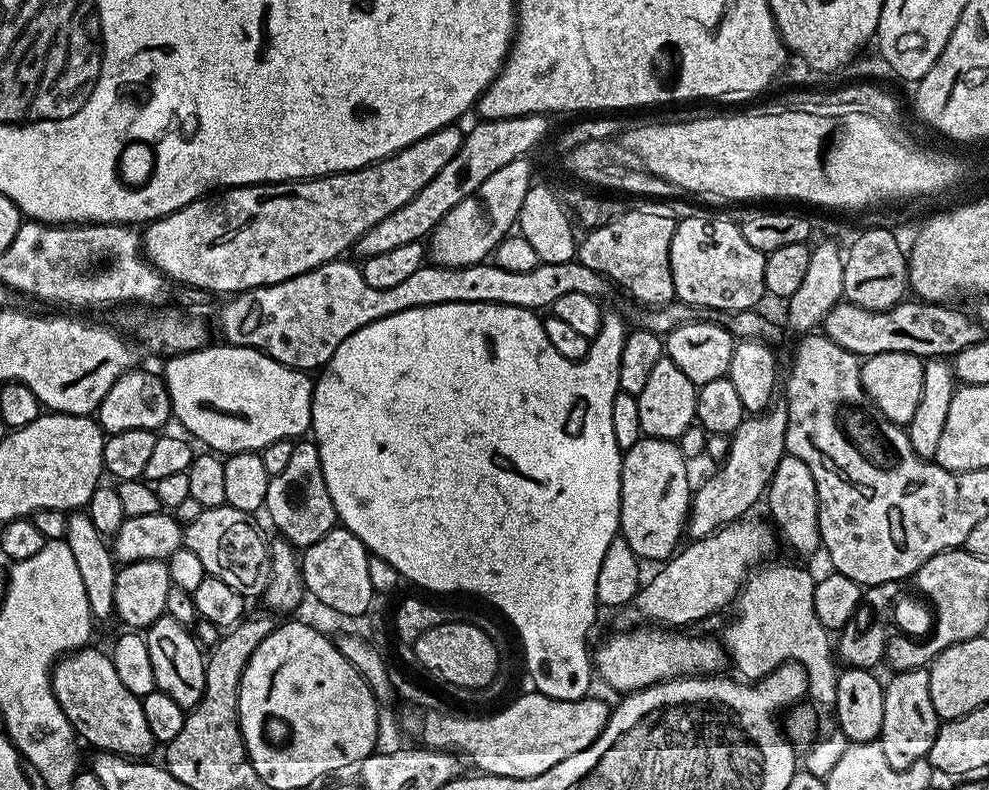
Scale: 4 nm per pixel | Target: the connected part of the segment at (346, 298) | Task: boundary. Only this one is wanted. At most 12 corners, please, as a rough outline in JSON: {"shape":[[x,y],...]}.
{"shape":[[577,259],[526,274],[425,263],[390,290],[332,260],[228,298],[223,339],[319,370],[411,308],[603,297]]}

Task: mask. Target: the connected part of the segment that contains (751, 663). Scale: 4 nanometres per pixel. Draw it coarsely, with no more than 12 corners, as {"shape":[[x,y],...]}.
{"shape":[[753,571],[722,635],[748,682],[800,664],[835,701],[838,664],[816,580]]}

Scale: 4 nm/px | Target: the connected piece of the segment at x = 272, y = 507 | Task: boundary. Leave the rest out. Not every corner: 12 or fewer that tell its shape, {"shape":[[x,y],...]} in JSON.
{"shape":[[297,439],[264,508],[297,550],[337,527],[322,462]]}

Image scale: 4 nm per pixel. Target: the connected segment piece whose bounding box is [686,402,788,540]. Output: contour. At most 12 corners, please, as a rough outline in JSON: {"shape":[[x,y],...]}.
{"shape":[[788,405],[749,415],[693,491],[701,540],[745,519],[786,454]]}

